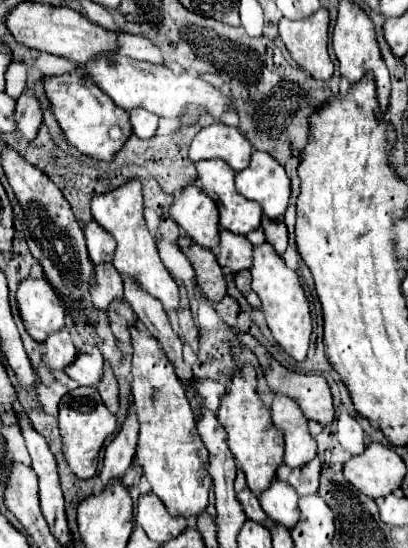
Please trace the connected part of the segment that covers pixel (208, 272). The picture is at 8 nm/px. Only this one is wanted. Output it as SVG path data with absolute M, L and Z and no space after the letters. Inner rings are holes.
M189 236L179 238L177 244L179 244L181 252L189 258L189 262L195 270L197 286L203 292L203 296L211 302L219 302L227 292L227 282L223 278L223 272L221 272L221 266L217 264L215 254L211 250L195 244Z

